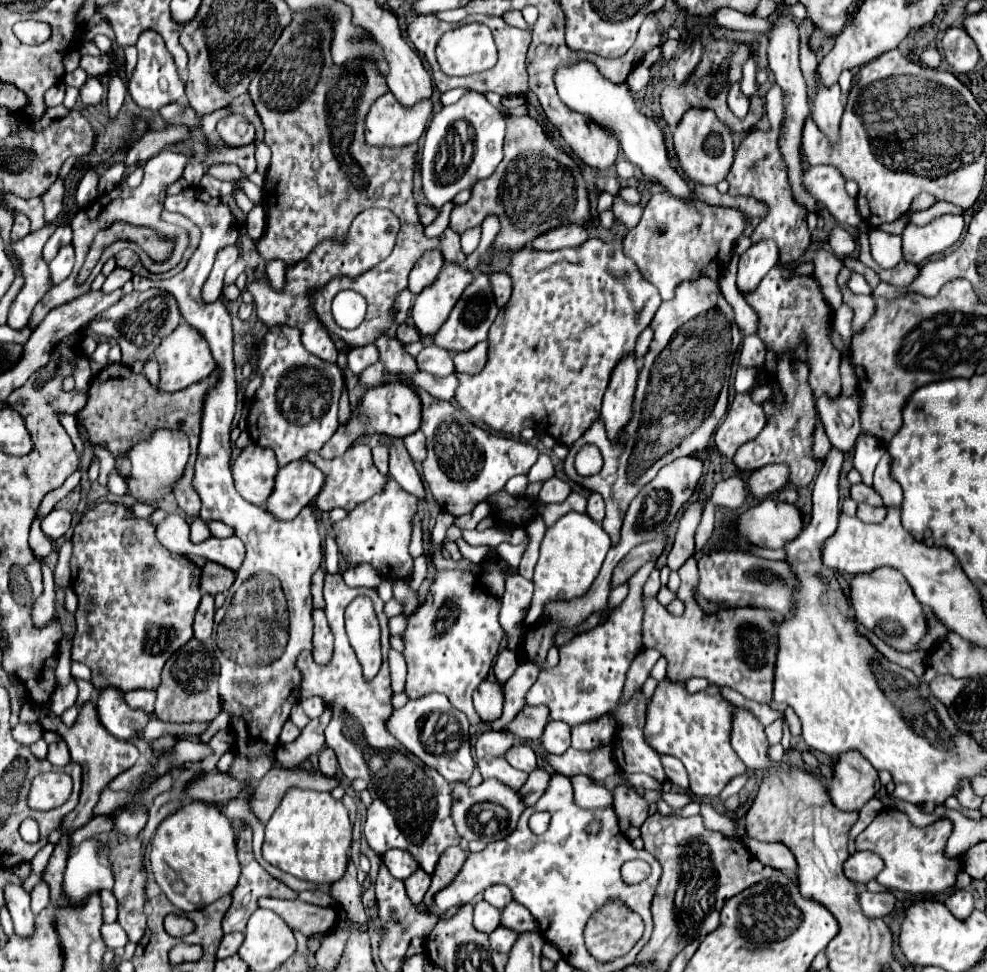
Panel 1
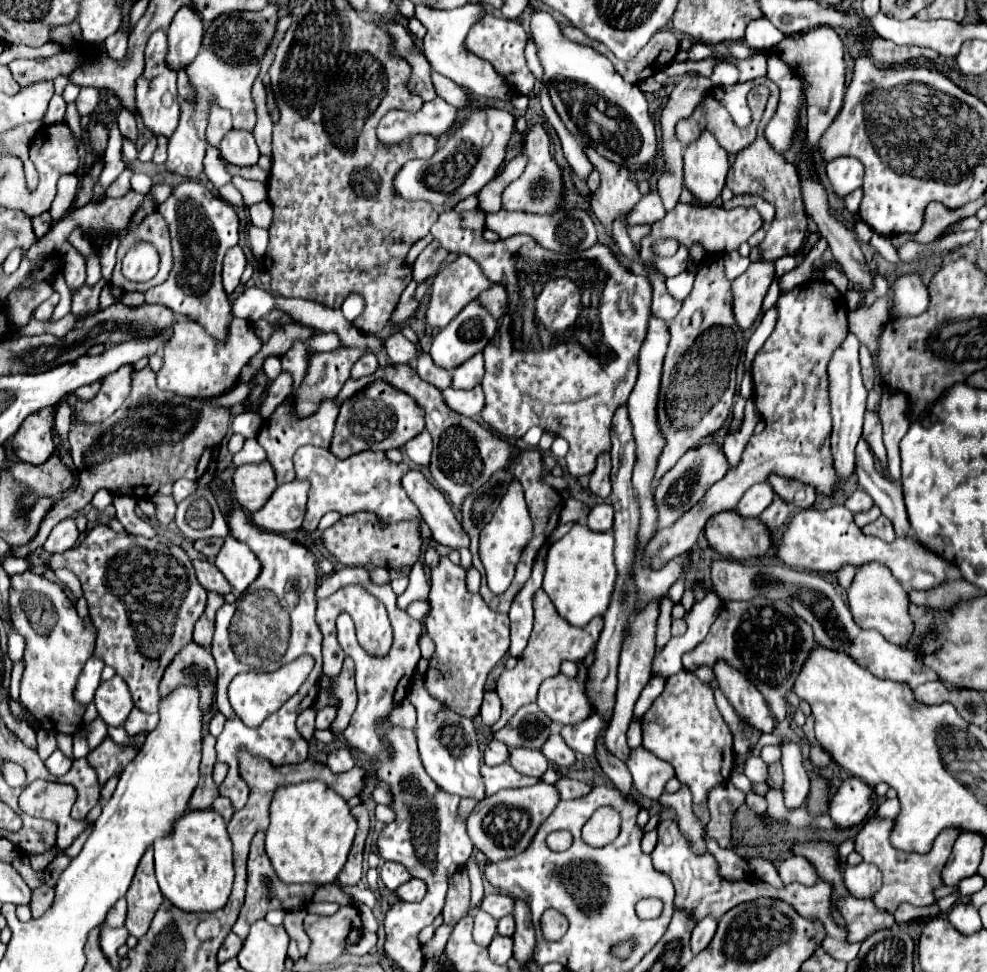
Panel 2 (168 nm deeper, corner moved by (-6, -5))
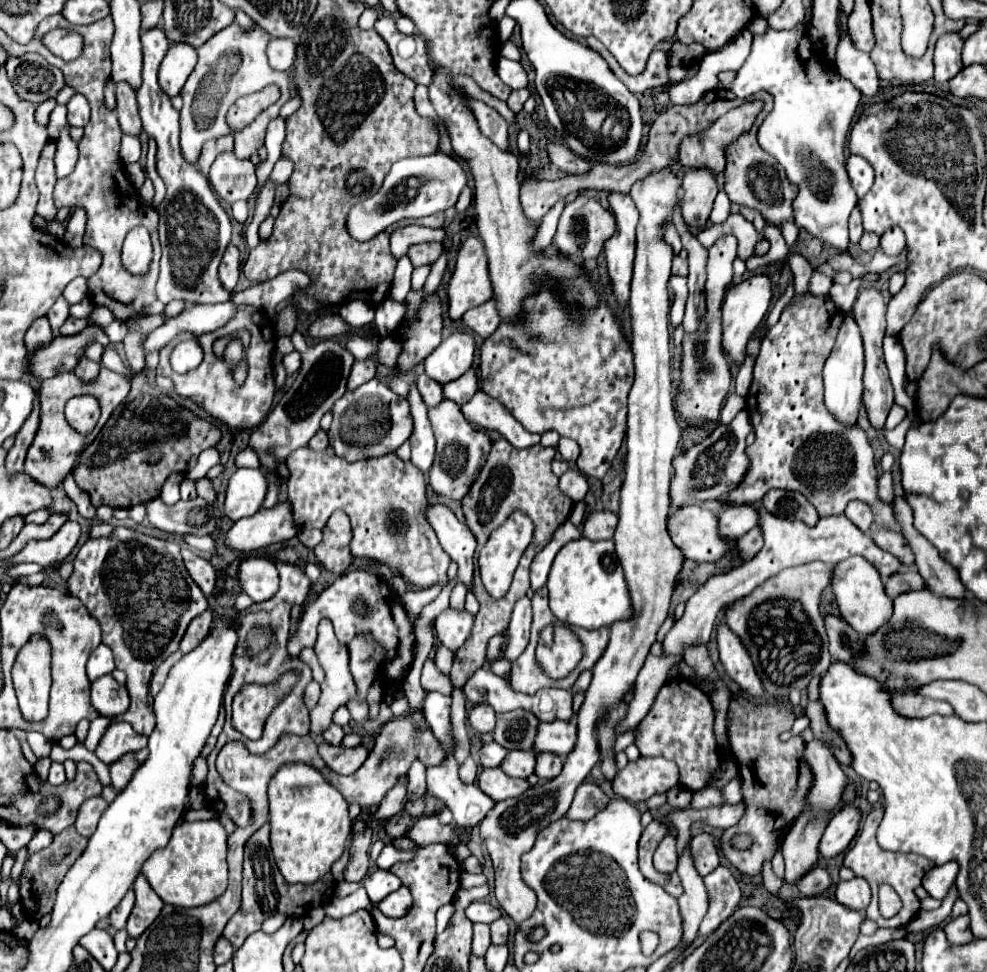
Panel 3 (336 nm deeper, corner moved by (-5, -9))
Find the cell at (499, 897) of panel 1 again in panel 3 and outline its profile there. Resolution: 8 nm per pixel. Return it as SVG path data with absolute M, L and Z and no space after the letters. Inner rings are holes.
M477 901L477 903L471 903L465 909L465 915L473 923L487 923L487 925L491 925L495 919L501 917L501 911L495 909L493 905L489 905L487 901Z

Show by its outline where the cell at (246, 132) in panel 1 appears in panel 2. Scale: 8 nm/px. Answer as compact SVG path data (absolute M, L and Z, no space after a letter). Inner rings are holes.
M228 131L228 135L220 143L220 151L226 161L234 165L254 165L260 157L256 139L250 131Z

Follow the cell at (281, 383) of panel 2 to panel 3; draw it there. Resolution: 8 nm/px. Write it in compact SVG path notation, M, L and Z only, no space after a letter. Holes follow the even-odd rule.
M293 351L293 353L285 355L285 357L283 357L283 365L285 365L285 369L287 369L289 375L295 373L295 371L301 367L301 353L299 353L299 351Z

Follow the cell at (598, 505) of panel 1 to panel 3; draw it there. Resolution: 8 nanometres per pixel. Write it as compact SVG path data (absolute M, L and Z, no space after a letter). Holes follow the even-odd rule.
M591 511L583 523L583 537L591 541L613 539L617 527L617 515L611 511Z

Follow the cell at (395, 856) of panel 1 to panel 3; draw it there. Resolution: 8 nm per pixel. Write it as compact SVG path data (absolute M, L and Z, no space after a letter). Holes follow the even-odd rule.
M377 869L375 873L367 875L363 879L363 887L367 889L367 895L373 903L379 903L385 899L389 893L393 893L397 887L401 887L401 881L391 873L391 871L381 871Z

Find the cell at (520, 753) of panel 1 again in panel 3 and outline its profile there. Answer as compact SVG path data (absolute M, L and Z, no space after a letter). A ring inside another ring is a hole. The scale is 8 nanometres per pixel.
M509 751L501 763L501 769L511 777L527 779L535 771L533 751Z

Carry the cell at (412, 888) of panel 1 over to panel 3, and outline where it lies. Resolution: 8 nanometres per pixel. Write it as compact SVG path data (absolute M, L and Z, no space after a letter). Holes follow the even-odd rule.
M399 887L397 891L393 891L391 895L387 895L377 907L379 911L383 911L387 917L403 917L409 907L413 903L413 897L411 897L411 891L407 887Z

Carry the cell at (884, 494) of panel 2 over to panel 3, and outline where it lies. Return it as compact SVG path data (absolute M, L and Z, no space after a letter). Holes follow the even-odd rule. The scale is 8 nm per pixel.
M895 497L895 511L897 511L897 519L903 527L903 537L915 555L915 565L917 565L927 589L939 597L965 599L967 589L963 587L959 573L941 559L939 551L935 551L935 547L931 547L931 543L927 543L927 539L923 539L923 535L919 535L919 531L915 531L913 513L911 513L911 507L907 505L907 501L901 497Z

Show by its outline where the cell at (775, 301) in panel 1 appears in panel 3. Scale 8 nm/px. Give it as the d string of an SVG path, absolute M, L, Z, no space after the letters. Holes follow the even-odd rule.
M801 295L783 309L779 323L767 331L761 343L759 357L755 361L753 383L745 399L751 425L757 435L755 443L747 447L751 467L743 483L735 491L731 491L727 499L737 505L759 503L767 491L787 489L807 495L807 501L817 509L821 517L843 513L849 501L863 501L871 507L875 515L875 523L879 527L887 527L895 533L901 533L899 521L895 519L893 503L883 503L879 499L873 449L867 441L865 431L859 425L847 427L845 423L839 423L823 401L823 363L827 361L835 345L835 337L841 327L841 321L843 321L841 309L829 297Z

